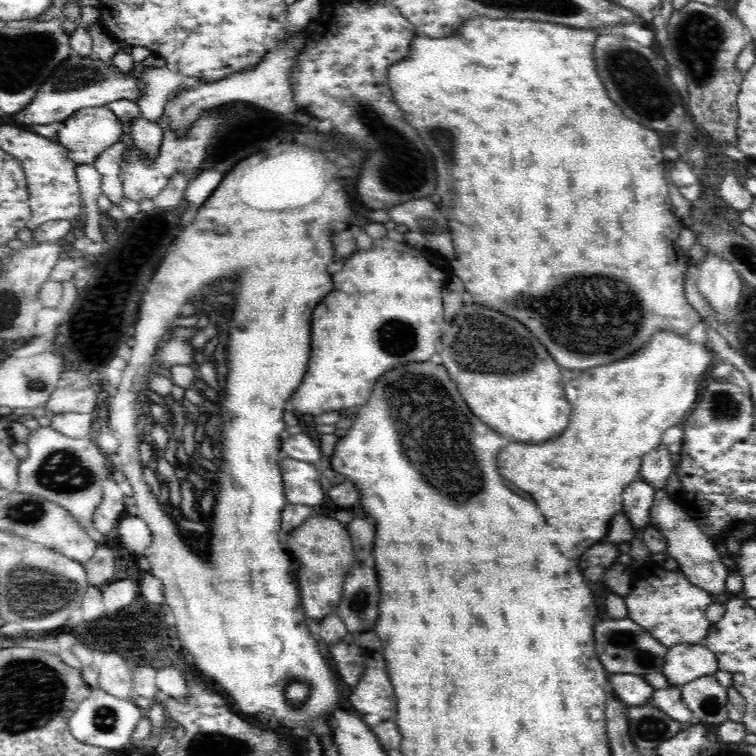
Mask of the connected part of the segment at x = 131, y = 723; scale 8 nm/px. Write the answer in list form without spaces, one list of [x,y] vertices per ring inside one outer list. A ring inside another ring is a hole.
[[[100,688],[91,689],[88,698],[85,698],[76,709],[70,718],[70,728],[68,728],[72,736],[88,745],[113,749],[115,752],[117,749],[128,750],[133,746],[130,741],[132,732],[136,730],[138,722],[145,714],[134,700],[116,698]]]

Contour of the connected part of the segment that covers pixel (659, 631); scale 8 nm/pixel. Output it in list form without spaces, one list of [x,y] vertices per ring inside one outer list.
[[[679,570],[651,577],[638,574],[632,592],[624,596],[624,600],[628,617],[668,648],[680,643],[703,643],[708,636],[711,625],[705,615],[706,609],[711,605],[708,593],[692,584]]]

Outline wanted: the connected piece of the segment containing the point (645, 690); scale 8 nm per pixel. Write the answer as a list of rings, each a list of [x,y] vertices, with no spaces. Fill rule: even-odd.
[[[613,674],[608,679],[612,682],[613,694],[630,707],[647,706],[655,688],[644,677],[636,674]]]

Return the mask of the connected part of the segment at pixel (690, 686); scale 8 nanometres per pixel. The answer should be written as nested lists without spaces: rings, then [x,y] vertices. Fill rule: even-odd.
[[[715,675],[695,678],[679,687],[684,702],[698,722],[713,724],[716,728],[728,720],[727,687],[722,686]]]

